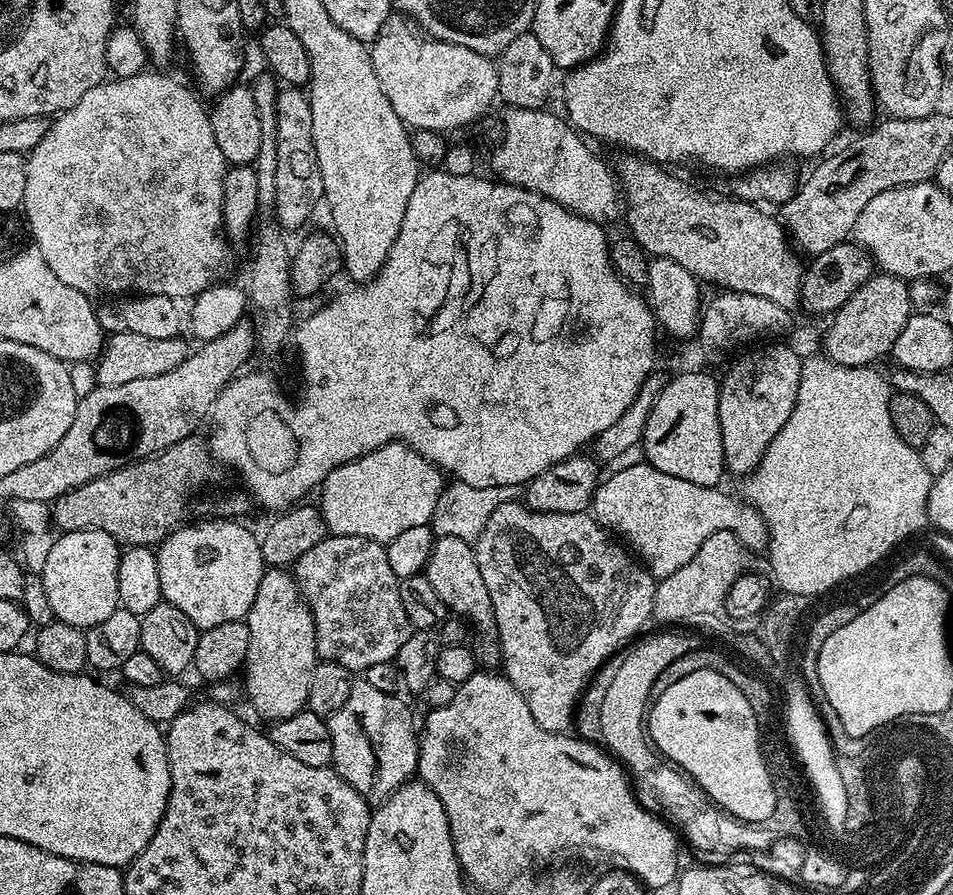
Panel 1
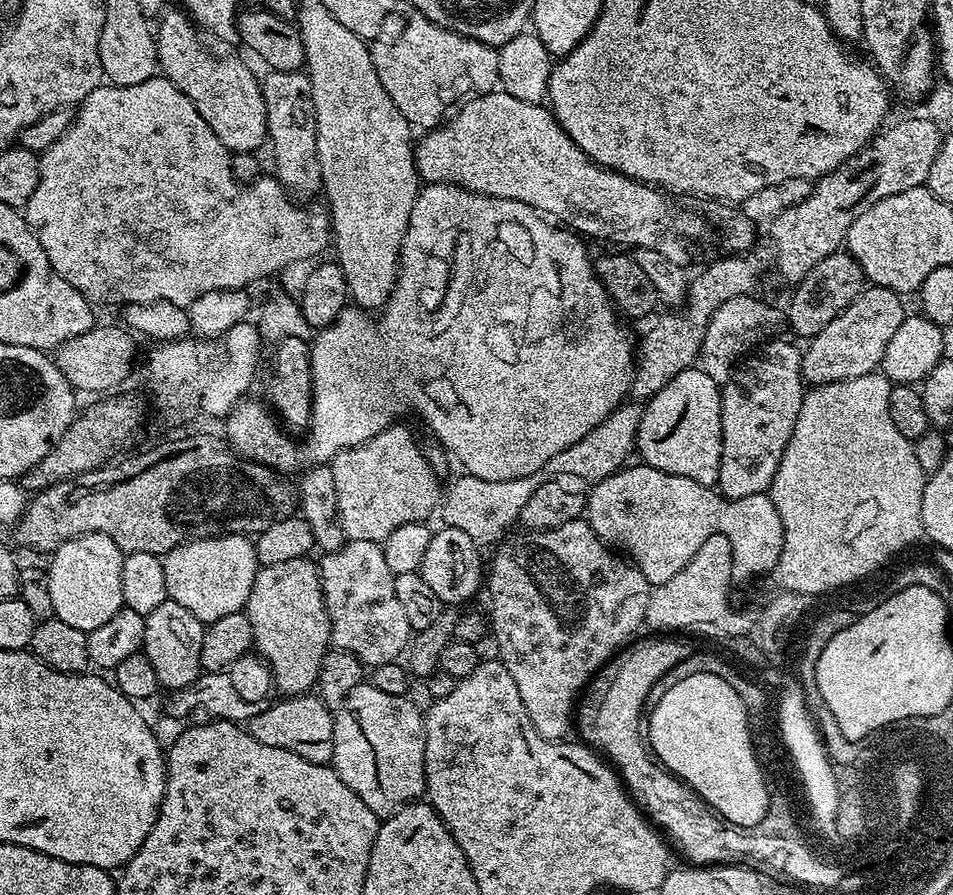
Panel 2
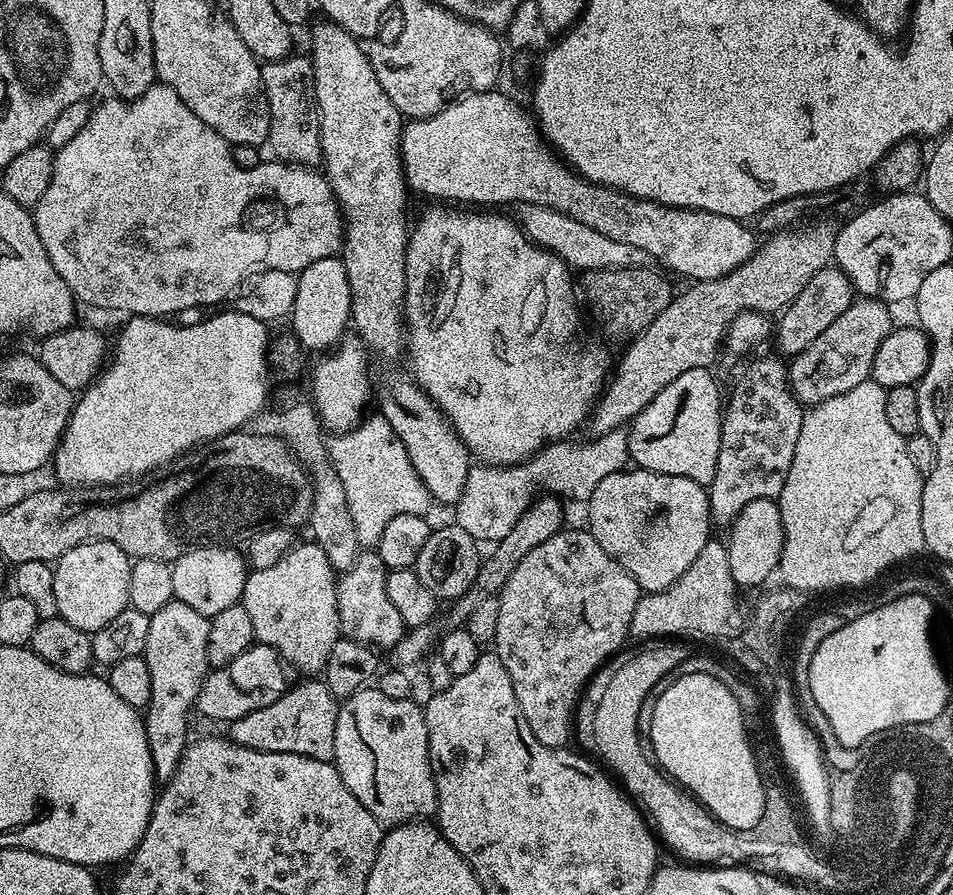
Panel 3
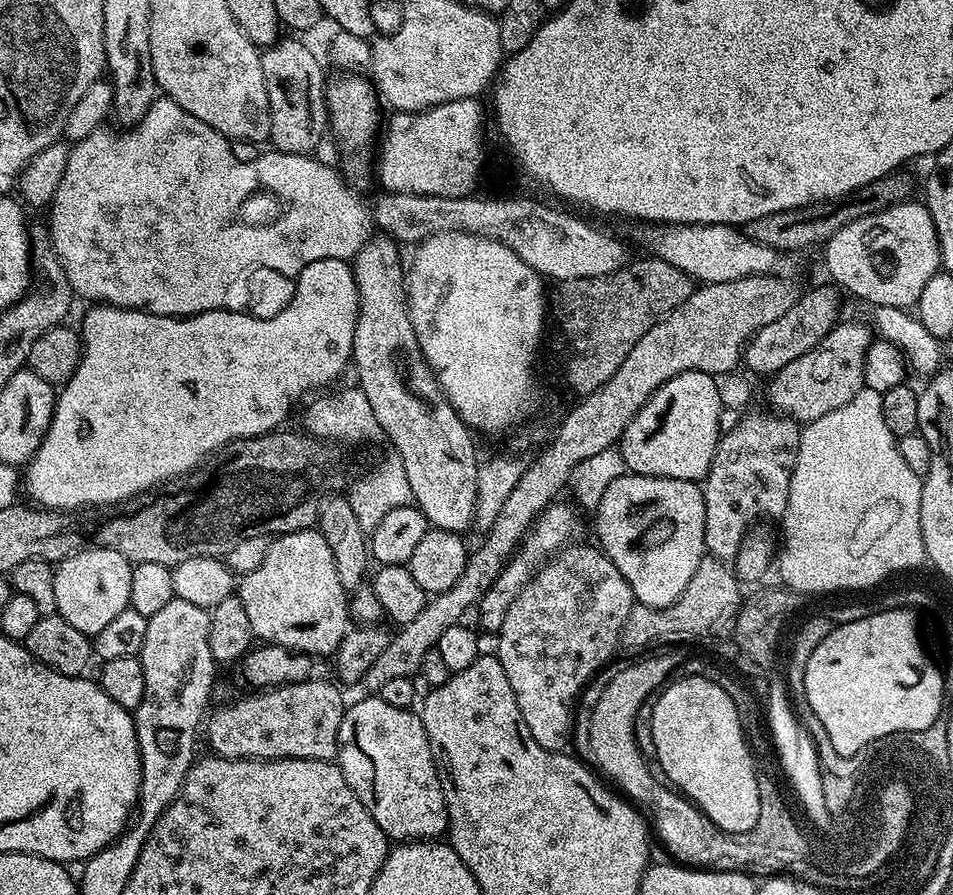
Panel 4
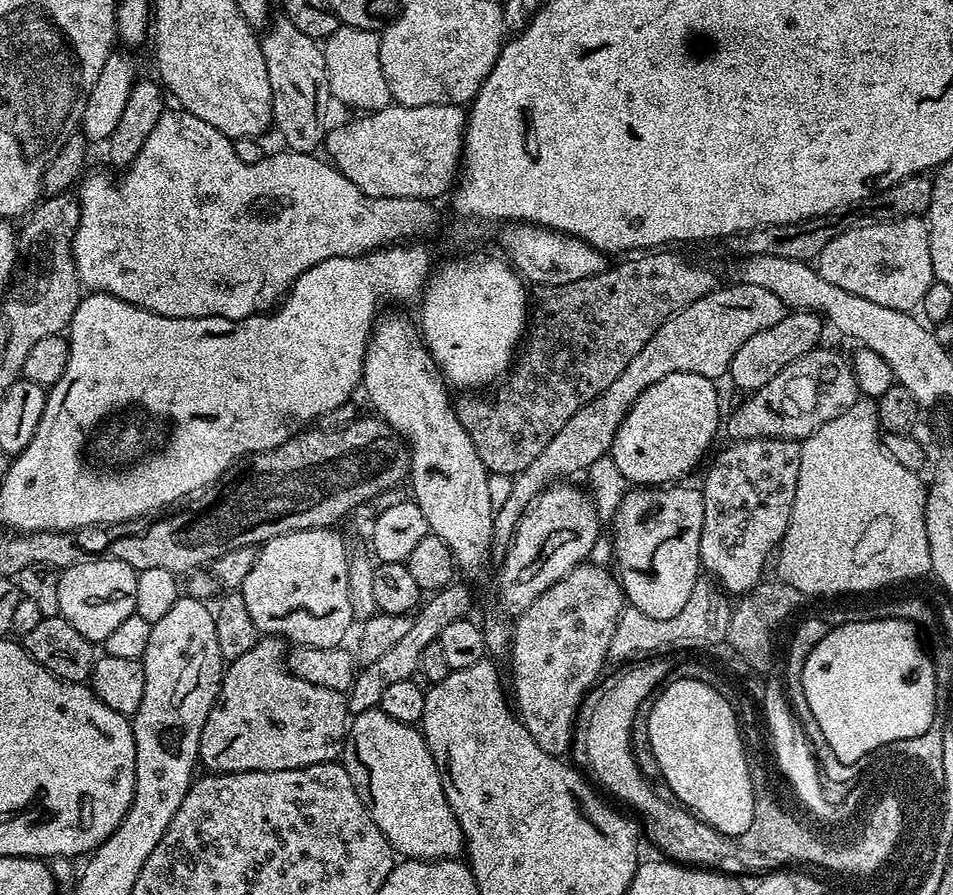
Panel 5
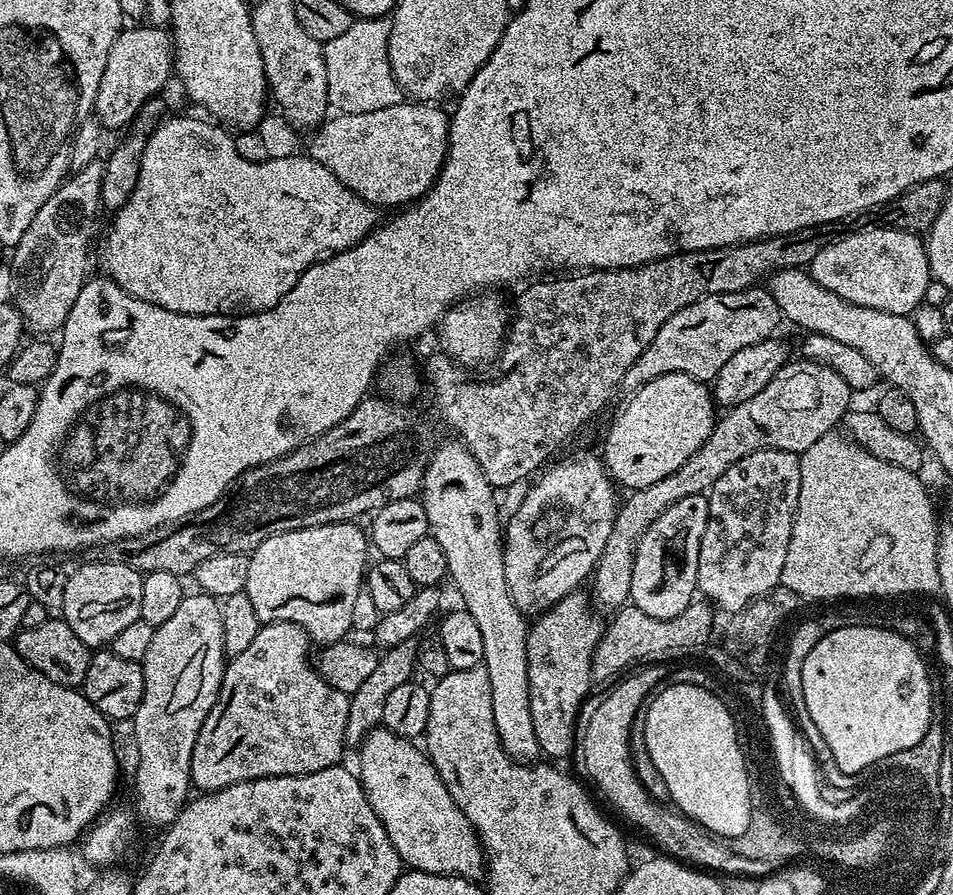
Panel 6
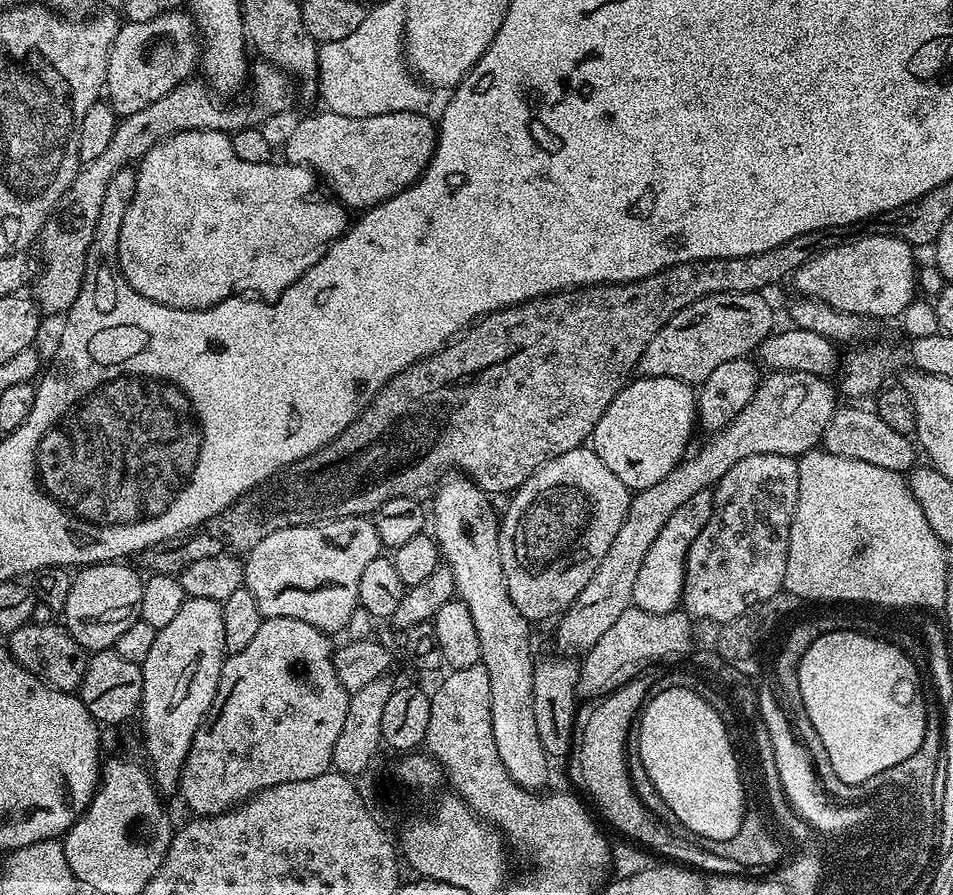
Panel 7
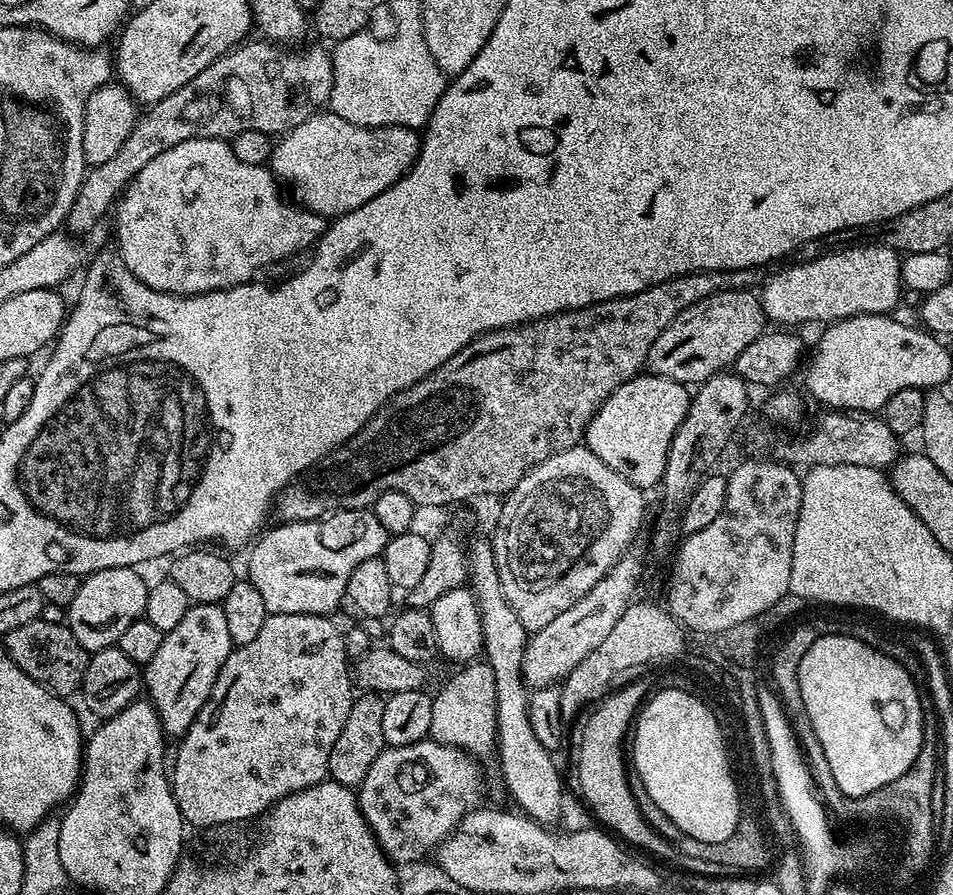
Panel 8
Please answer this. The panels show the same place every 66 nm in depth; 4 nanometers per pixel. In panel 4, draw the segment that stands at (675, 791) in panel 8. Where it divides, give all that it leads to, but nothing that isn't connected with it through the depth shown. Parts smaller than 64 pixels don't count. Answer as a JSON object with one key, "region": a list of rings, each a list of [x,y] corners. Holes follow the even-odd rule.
{"region":[[[684,676],[671,681],[666,691],[660,693],[660,708],[656,708],[656,748],[660,748],[660,760],[664,760],[664,768],[668,768],[668,772],[672,772],[672,780],[680,780],[680,784],[684,784],[684,788],[688,788],[688,792],[696,795],[696,799],[700,800],[704,808],[708,808],[708,812],[712,812],[712,820],[720,820],[720,824],[724,824],[724,828],[748,828],[748,824],[756,824],[759,816],[759,794],[758,782],[755,780],[755,767],[748,766],[750,764],[750,748],[744,744],[740,744],[740,736],[742,737],[742,729],[740,727],[740,715],[734,706],[734,702],[730,698],[730,694],[726,694],[726,690],[722,690],[722,686],[718,686],[712,680],[707,680],[701,676]]]}

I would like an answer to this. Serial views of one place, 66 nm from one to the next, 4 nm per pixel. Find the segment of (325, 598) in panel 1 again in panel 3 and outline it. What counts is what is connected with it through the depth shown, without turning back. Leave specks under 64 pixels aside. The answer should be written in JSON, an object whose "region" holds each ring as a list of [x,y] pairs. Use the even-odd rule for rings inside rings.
{"region":[[[364,550],[348,569],[339,573],[336,582],[340,631],[349,640],[357,640],[377,650],[390,650],[404,637],[406,631],[402,614],[386,594],[389,569],[375,551]]]}

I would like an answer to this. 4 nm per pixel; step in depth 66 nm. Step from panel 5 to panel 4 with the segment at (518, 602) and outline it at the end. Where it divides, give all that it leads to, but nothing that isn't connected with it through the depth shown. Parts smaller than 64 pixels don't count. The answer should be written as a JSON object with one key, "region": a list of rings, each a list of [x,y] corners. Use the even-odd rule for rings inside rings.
{"region":[[[553,502],[544,509],[536,518],[536,523],[528,530],[519,548],[513,552],[507,567],[501,569],[496,580],[486,590],[486,594],[480,600],[478,613],[480,612],[479,627],[491,634],[499,633],[502,622],[506,618],[506,610],[522,594],[522,590],[532,580],[532,577],[560,551],[561,548],[571,545],[577,539],[576,531],[580,528],[580,520],[576,517],[577,509],[571,503],[560,504]],[[572,508],[573,509],[572,509]],[[576,511],[576,512],[575,512]],[[576,536],[576,537],[575,537]]]}

